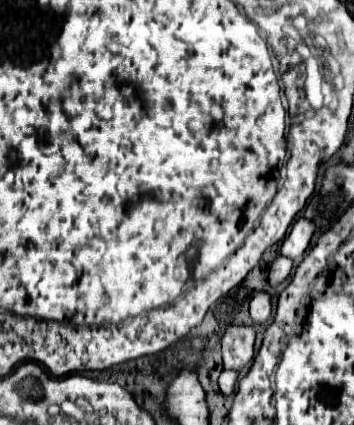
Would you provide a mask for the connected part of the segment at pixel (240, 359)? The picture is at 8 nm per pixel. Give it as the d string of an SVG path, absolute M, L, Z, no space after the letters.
M231 326L223 336L223 368L239 372L253 360L255 328L251 326Z

